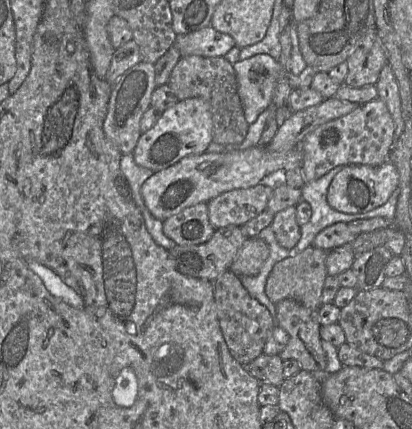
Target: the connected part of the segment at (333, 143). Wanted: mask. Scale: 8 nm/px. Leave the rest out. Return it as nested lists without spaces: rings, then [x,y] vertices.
[[[380,98],[359,105],[348,114],[318,126],[301,142],[305,182],[315,181],[337,166],[379,166],[385,163],[393,146],[393,135],[393,118]]]

